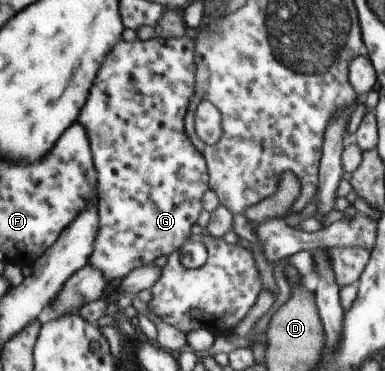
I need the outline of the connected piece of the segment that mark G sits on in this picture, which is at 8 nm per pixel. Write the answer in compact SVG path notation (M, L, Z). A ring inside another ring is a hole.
M188 35L169 38L168 40L163 40L159 37L145 41L139 38L135 38L135 40L130 42L123 39L119 40L117 45L109 51L105 63L98 71L89 97L86 99L86 105L82 107L82 111L78 115L77 122L87 131L88 139L90 140L94 166L97 168L98 176L98 199L96 201L98 206L98 235L94 243L94 253L90 255L88 264L104 274L104 278L108 282L115 281L115 279L123 279L135 268L151 263L157 257L161 257L161 255L167 257L169 254L181 249L185 242L194 238L191 233L191 227L195 225L199 215L201 215L201 211L203 211L201 197L205 195L207 189L210 189L208 166L205 158L191 143L184 128L184 117L195 89L194 40L193 37L190 38Z

